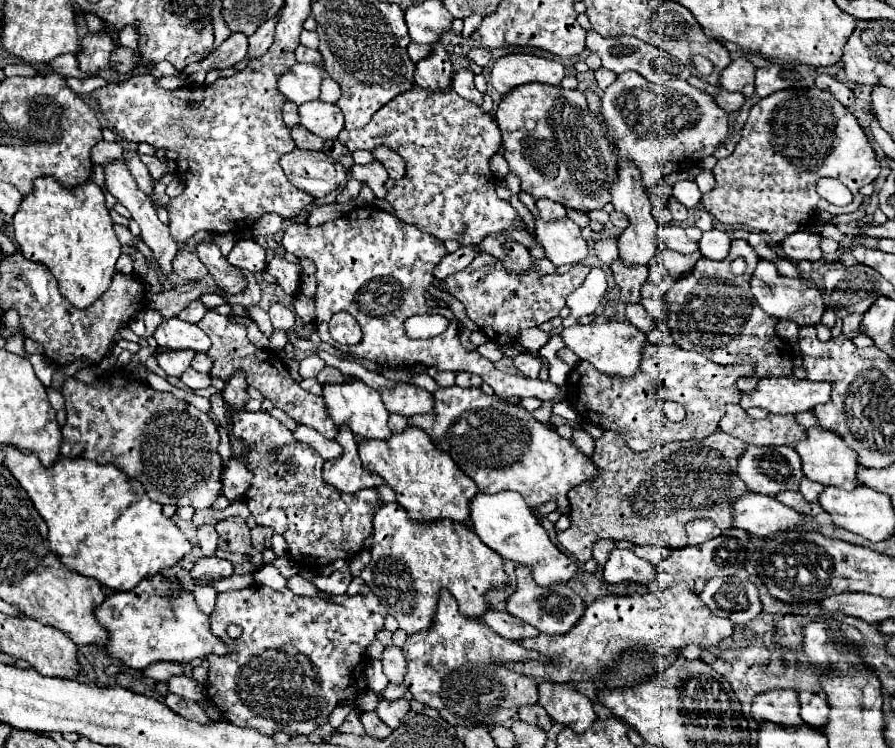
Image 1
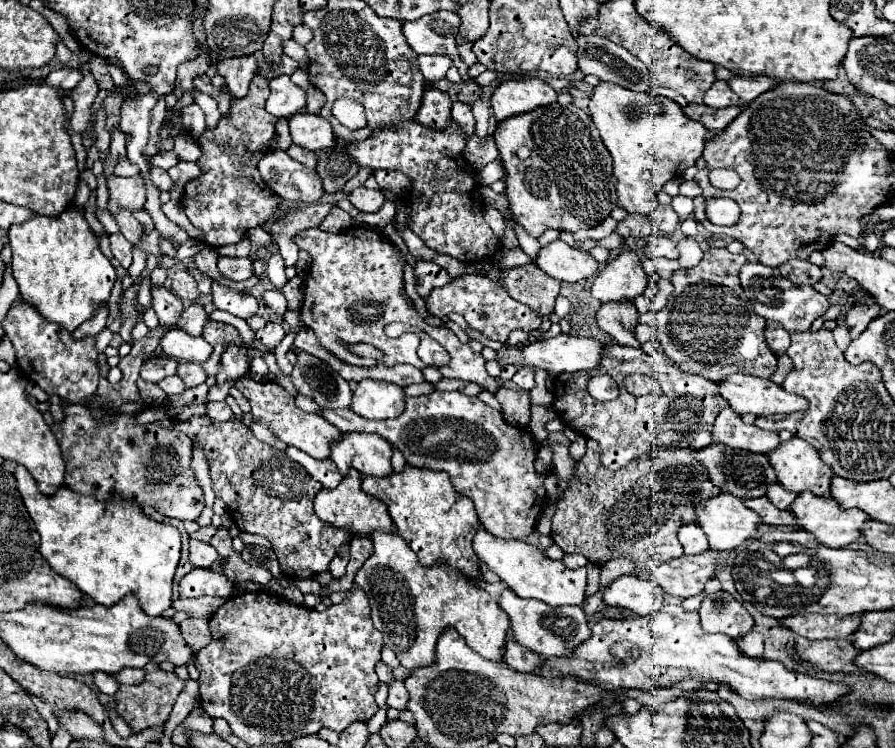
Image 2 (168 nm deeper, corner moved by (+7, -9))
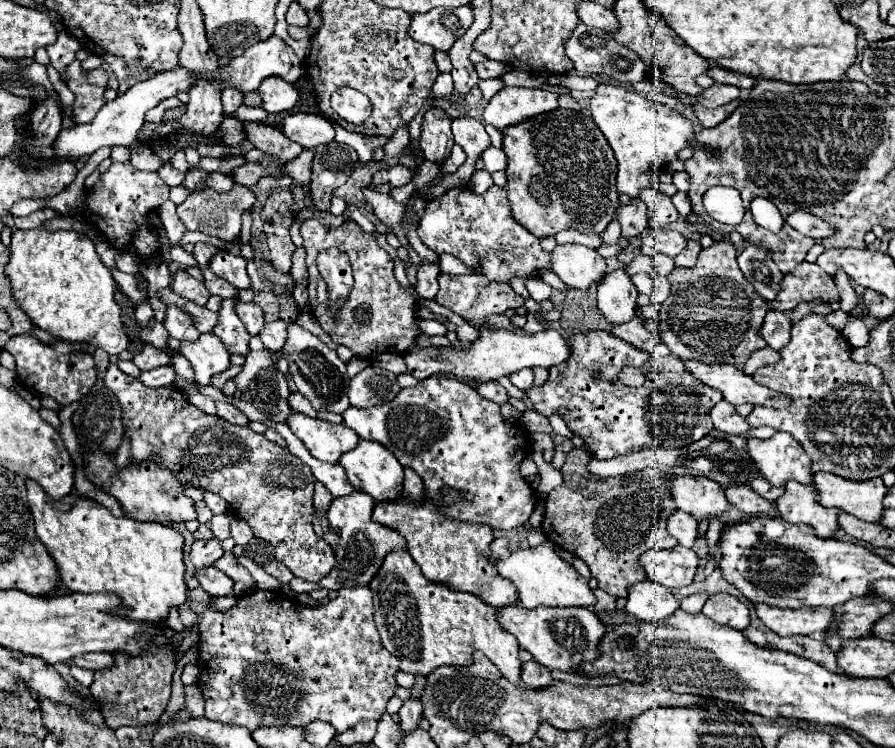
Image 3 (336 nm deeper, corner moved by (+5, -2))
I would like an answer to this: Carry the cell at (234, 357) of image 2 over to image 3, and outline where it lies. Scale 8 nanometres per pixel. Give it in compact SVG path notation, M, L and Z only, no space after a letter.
M236 299L222 301L222 307L218 311L220 317L218 317L218 323L214 327L214 335L224 343L224 347L228 349L230 355L246 357L250 351L250 347L248 347L250 335L248 335L244 323L240 321L240 317L236 315L234 303L236 303Z

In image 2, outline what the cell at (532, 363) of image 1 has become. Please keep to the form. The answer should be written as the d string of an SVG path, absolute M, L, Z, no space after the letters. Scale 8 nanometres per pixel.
M518 370L512 378L512 382L520 388L520 390L532 390L534 388L534 372L532 370Z

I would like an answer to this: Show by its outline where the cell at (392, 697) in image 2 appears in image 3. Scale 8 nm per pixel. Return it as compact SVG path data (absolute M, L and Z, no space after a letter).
M408 699L402 703L400 711L400 729L404 731L412 731L418 727L418 719L422 717L422 703L420 699Z

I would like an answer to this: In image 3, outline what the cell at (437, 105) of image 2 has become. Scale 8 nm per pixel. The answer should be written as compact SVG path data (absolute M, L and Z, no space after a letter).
M432 105L424 113L424 121L422 121L420 149L424 153L424 159L442 163L450 155L452 145L454 145L454 139L452 139L450 119L444 109Z

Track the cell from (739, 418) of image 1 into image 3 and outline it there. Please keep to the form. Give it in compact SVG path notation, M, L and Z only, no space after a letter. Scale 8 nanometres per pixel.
M728 401L716 403L710 411L710 417L714 421L714 429L718 429L718 431L732 433L732 435L746 435L750 431L746 417L738 415L734 405L730 405Z

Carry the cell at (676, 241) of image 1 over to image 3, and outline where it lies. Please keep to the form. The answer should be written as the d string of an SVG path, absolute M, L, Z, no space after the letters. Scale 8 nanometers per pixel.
M652 229L650 235L644 239L642 243L642 253L644 255L654 255L654 253L666 253L670 257L678 255L682 251L682 247L686 245L684 235L680 235L678 231L670 231L670 229Z

